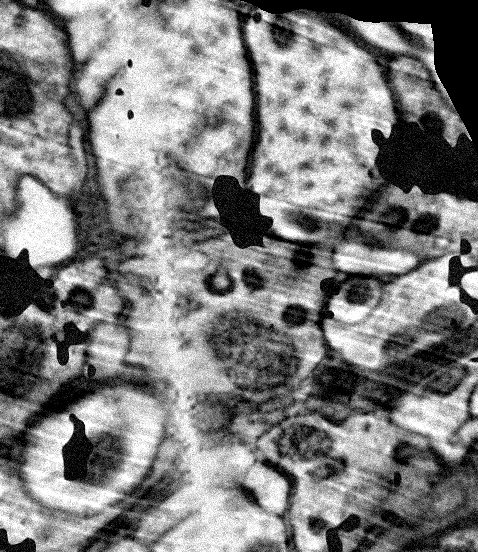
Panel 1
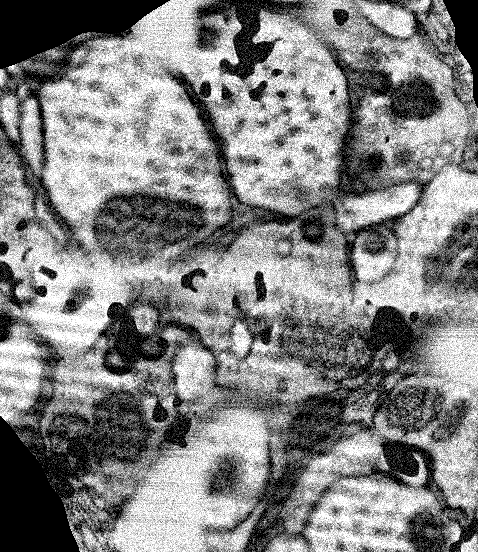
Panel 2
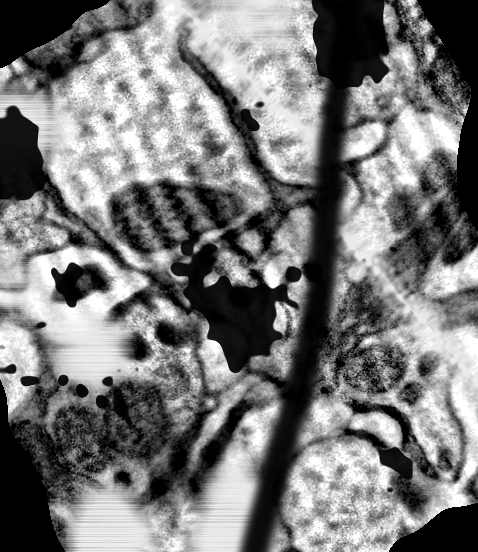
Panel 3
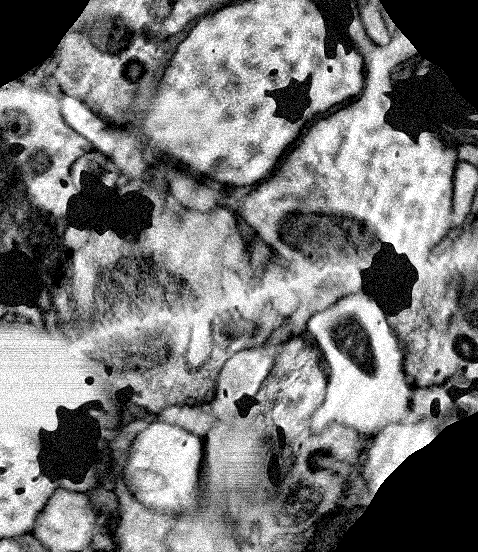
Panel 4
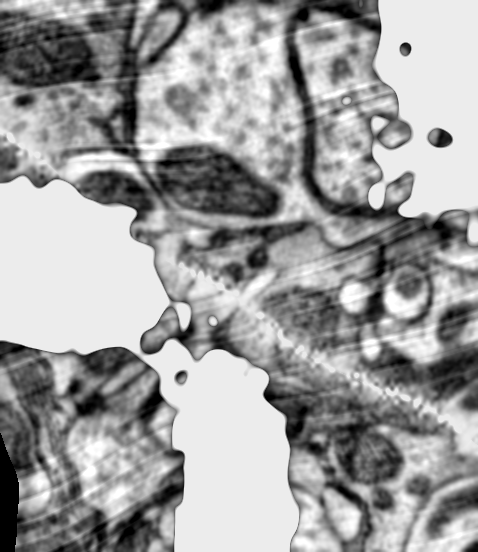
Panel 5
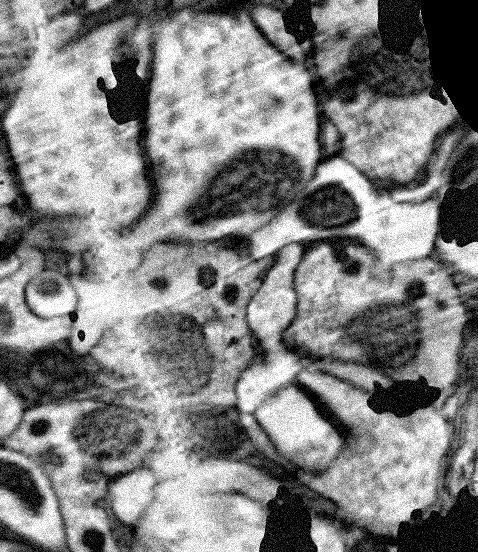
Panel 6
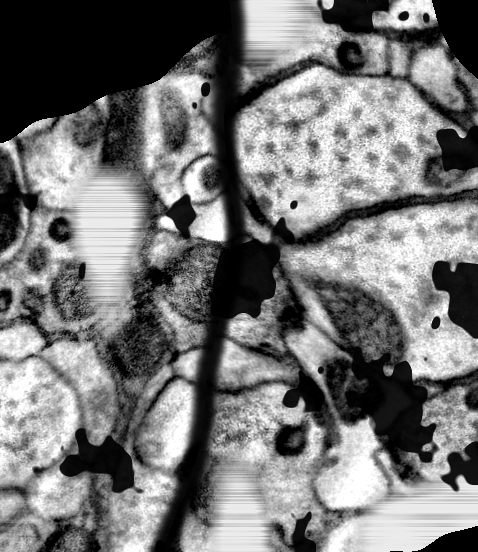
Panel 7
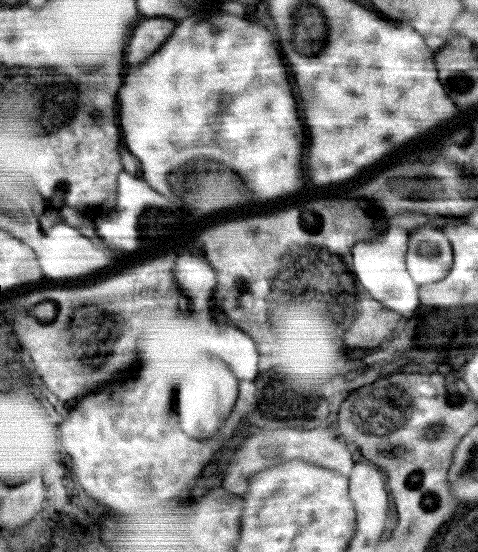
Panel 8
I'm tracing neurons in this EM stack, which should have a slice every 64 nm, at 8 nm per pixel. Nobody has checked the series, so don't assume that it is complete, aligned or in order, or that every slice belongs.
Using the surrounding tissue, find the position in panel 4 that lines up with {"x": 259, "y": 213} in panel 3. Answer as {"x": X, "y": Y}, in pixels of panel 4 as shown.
{"x": 257, "y": 227}

